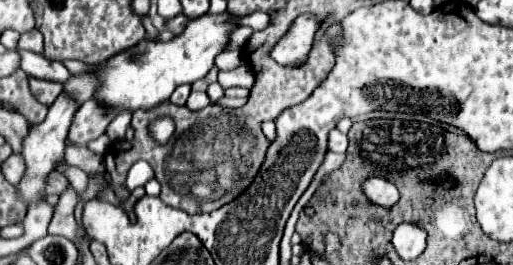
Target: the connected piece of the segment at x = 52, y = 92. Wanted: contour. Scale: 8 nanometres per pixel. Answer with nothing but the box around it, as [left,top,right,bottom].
[29,77,63,107]

